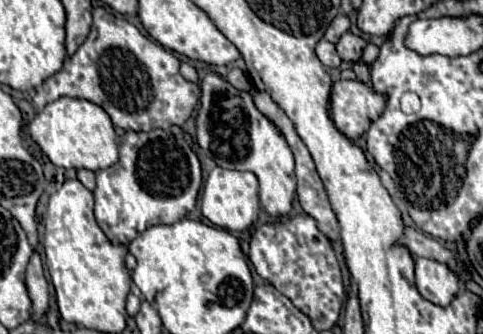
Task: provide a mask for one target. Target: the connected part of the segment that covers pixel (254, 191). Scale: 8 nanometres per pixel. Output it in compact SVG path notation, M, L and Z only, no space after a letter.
M217 166L209 172L209 178L204 182L201 212L205 218L209 218L219 228L225 228L229 232L243 232L257 222L261 210L258 186L258 179L252 172L229 170Z

